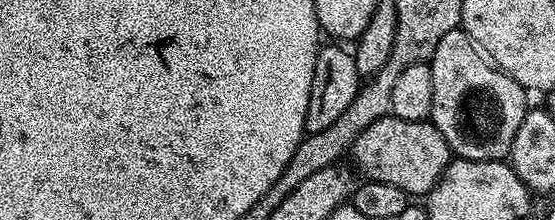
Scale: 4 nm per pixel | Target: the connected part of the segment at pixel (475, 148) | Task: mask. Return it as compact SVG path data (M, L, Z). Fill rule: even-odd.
M460 27L452 28L439 46L435 46L435 54L431 61L433 70L433 114L431 122L443 134L443 138L449 144L449 151L454 157L463 160L505 160L510 155L512 143L515 142L515 134L522 125L527 111L525 105L526 89L515 82L493 61L491 54L475 42Z

